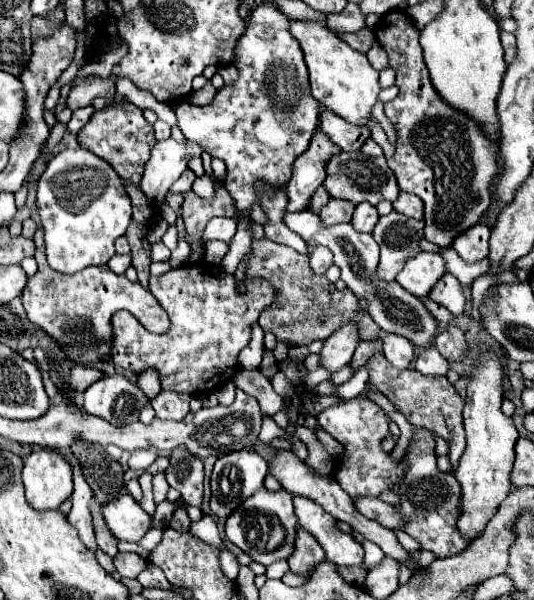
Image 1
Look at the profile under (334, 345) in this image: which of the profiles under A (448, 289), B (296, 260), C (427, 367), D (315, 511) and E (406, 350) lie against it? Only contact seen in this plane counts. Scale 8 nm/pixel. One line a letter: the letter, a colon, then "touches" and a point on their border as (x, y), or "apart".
A: apart
B: touches (343, 327)
C: apart
D: apart
E: apart

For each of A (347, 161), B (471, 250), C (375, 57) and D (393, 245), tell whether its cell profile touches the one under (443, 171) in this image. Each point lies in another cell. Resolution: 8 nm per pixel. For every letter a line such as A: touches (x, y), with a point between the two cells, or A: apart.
A: touches (394, 174)
B: touches (465, 230)
C: touches (384, 50)
D: touches (424, 227)

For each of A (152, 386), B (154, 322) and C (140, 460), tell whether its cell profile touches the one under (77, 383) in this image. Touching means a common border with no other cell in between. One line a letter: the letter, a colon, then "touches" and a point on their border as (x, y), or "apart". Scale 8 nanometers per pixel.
A: apart
B: touches (88, 366)
C: apart

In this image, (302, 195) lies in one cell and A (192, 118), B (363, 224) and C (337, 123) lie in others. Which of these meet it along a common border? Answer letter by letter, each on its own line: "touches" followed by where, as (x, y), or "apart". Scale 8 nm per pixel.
A: touches (299, 156)
B: apart
C: touches (330, 139)

